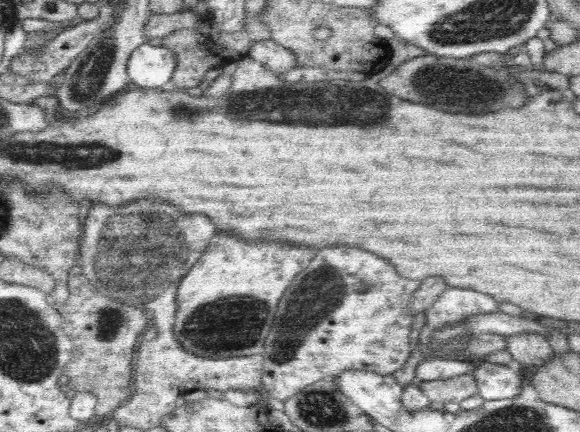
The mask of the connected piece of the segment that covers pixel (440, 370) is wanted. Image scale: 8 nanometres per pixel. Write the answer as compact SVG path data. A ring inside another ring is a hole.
M429 357L416 367L415 382L446 380L474 371L477 361L461 358Z

